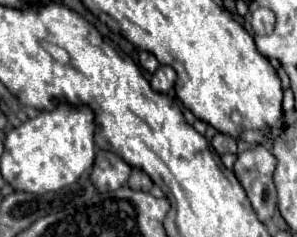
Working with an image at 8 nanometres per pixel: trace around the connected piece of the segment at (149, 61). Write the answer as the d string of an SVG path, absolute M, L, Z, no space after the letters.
M140 51L140 65L142 65L148 73L154 73L154 71L160 67L158 59L156 59L152 53L148 53L148 51Z

